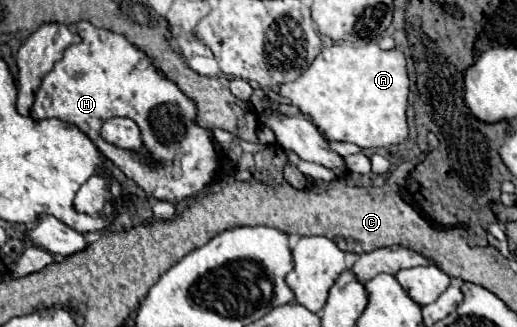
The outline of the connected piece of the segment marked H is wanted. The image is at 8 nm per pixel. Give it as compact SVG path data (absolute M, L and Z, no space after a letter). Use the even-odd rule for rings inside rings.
M79 22L75 30L81 36L81 44L69 46L65 56L43 78L31 108L31 118L59 118L77 126L105 158L157 200L179 204L185 198L199 194L214 180L219 162L211 132L195 124L195 104L191 104L171 80L159 76L151 60L147 60L139 48L127 44L125 36L95 28L89 22ZM115 116L137 122L145 150L159 162L157 168L149 168L139 156L115 148L99 136L103 122Z

